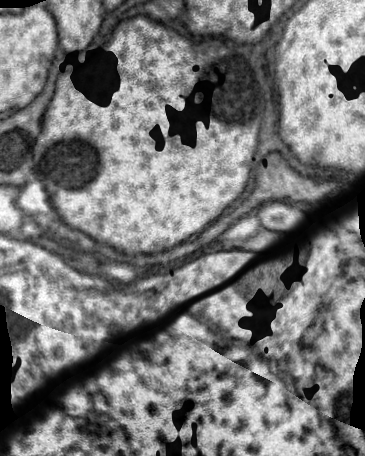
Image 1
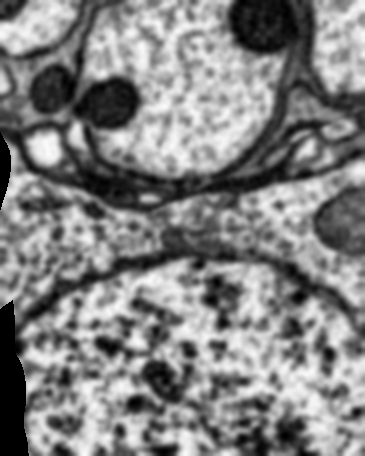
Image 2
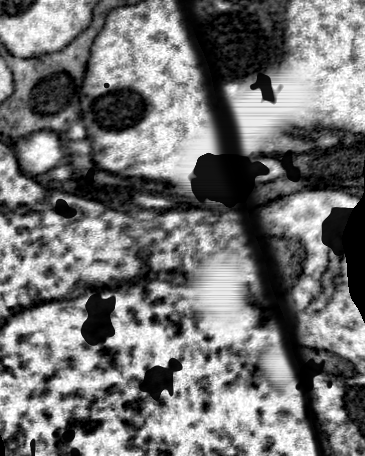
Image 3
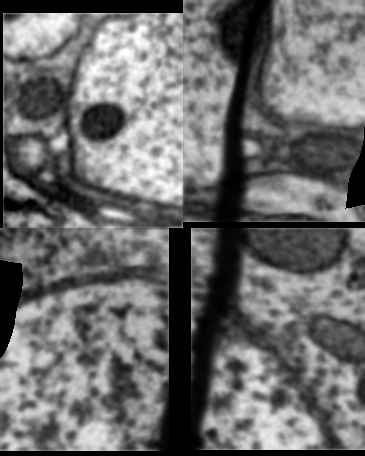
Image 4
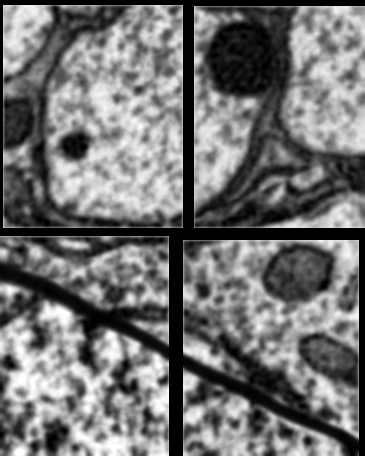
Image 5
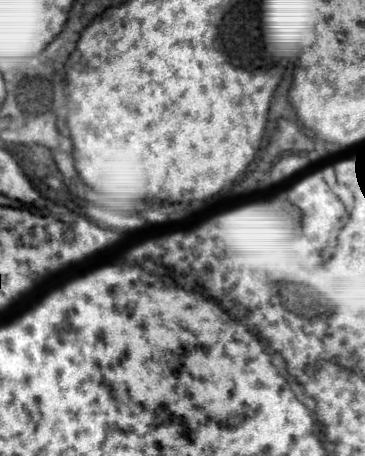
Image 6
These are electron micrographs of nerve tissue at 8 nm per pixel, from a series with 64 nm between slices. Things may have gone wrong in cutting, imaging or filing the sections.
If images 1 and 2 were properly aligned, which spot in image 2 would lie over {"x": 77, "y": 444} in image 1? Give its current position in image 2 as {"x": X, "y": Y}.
{"x": 146, "y": 393}

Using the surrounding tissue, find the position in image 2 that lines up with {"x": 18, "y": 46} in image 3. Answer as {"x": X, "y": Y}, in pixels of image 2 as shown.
{"x": 11, "y": 44}

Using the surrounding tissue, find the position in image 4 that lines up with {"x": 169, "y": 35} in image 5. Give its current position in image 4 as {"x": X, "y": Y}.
{"x": 192, "y": 4}

